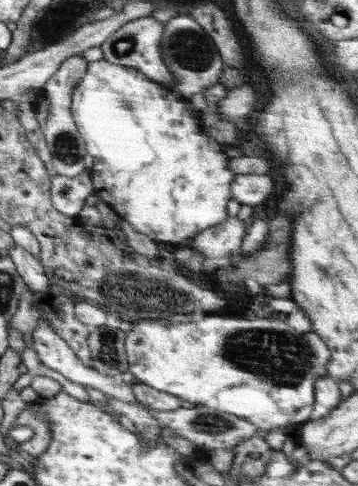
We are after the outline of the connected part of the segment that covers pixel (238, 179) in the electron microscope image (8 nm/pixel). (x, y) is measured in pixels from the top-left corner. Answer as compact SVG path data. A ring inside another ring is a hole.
M236 174L231 183L231 198L241 204L261 209L274 189L276 178L273 175Z

